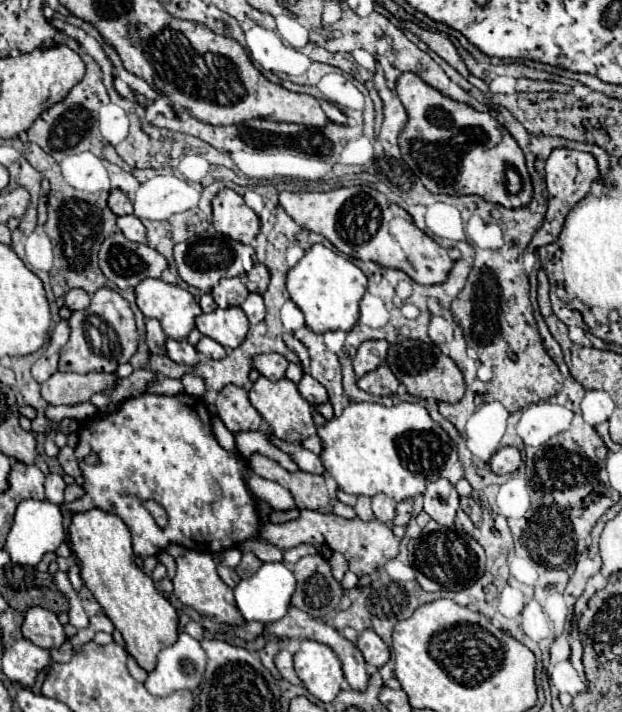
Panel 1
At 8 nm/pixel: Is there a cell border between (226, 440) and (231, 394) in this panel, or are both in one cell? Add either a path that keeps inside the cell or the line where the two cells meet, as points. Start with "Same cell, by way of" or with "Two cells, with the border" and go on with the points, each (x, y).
Two cells, with the border (216, 413), (217, 416), (224, 422), (224, 425), (230, 431), (232, 431), (232, 433), (235, 434)

